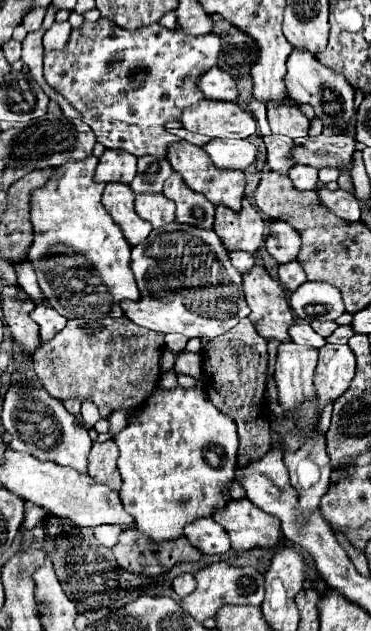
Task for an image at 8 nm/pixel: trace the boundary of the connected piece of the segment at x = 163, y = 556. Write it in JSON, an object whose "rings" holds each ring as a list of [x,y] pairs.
{"rings":[[[131,528],[121,532],[119,542],[113,546],[113,554],[125,572],[145,576],[159,576],[179,562],[199,562],[203,556],[185,536],[153,544],[145,540],[145,536],[137,536]]]}

